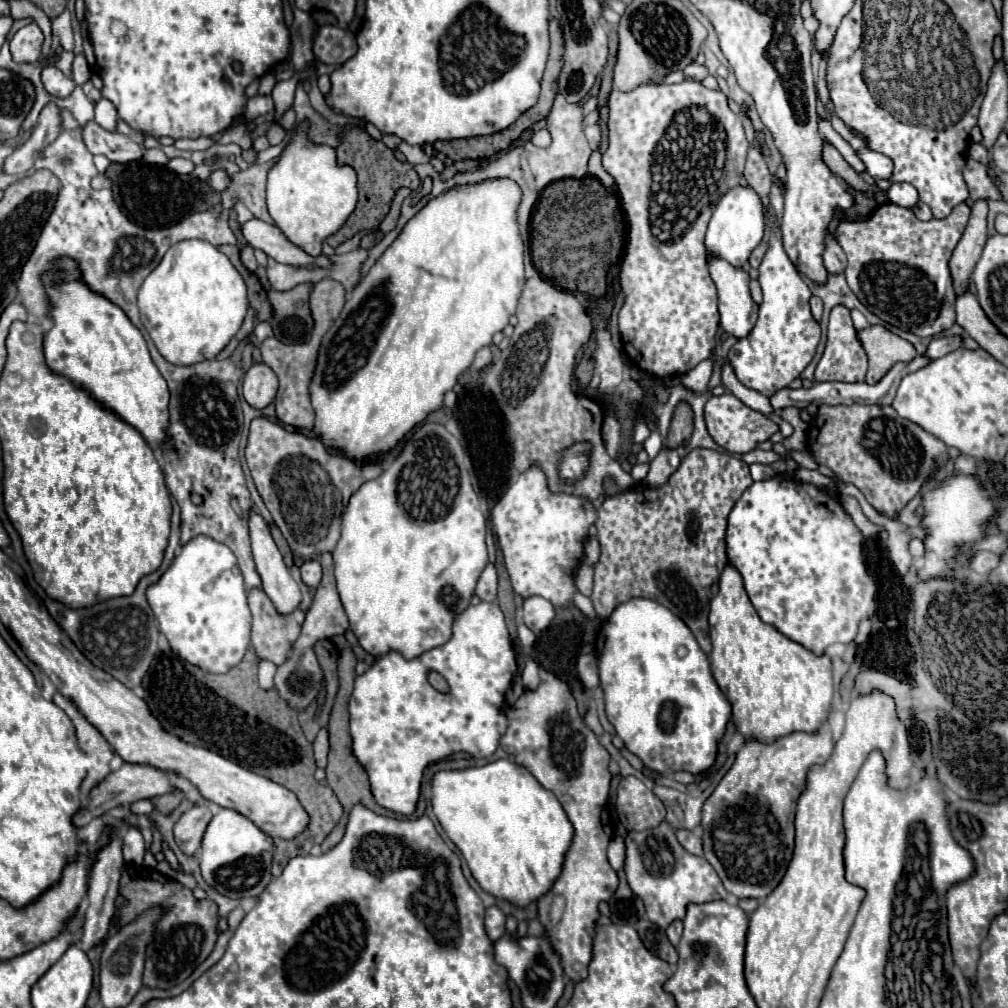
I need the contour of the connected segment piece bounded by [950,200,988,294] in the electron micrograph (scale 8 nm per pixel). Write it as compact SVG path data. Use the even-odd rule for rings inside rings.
M986 200L974 202L966 232L950 258L950 274L956 294L964 294L964 290L968 290L972 270L976 268L976 262L980 260L980 254L984 250L984 242L988 240L986 212L988 212Z

